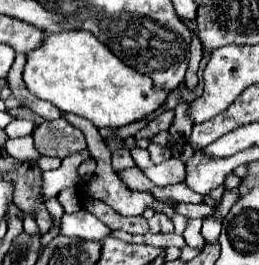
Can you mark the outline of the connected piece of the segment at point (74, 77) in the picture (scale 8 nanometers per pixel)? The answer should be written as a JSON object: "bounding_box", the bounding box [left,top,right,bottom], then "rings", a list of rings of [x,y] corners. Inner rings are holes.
{"bounding_box":[24,30,168,128],"rings":[[[86,30],[46,34],[40,48],[26,54],[24,84],[40,100],[52,102],[62,112],[88,118],[96,128],[120,128],[134,120],[142,120],[168,96],[164,90],[154,90],[148,76],[128,68]]]}

